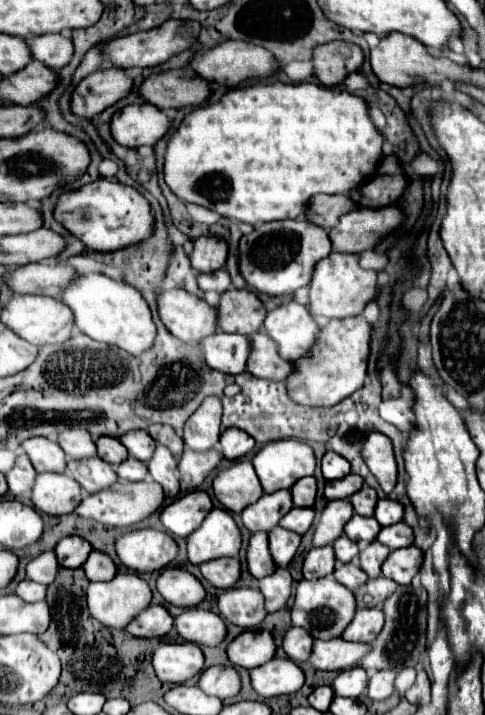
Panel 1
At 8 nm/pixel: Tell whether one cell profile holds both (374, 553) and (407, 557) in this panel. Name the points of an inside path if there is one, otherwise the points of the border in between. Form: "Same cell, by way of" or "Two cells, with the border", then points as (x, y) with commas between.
Two cells, with the border (382, 576), (382, 564), (387, 560), (388, 554), (391, 553), (392, 550)

